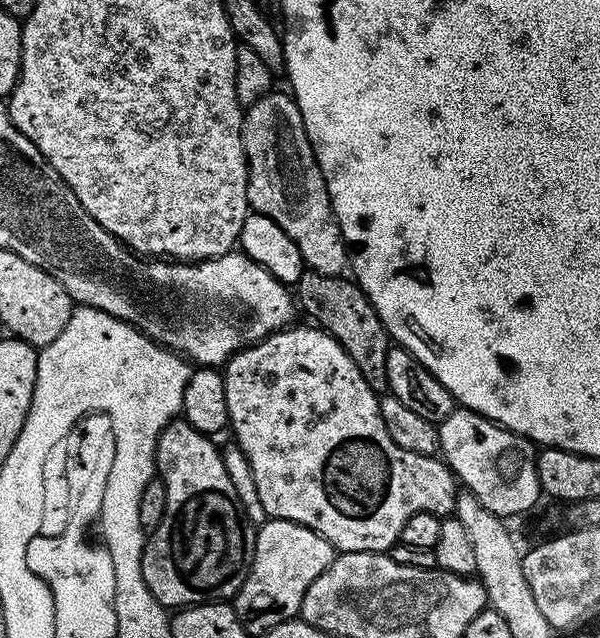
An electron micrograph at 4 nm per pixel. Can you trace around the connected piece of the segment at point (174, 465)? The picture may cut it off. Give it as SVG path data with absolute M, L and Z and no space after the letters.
M173 421L168 424L167 429L160 433L156 442L156 470L158 477L166 485L166 513L162 513L162 525L154 529L148 536L142 553L142 581L146 581L146 589L159 601L165 609L179 609L182 607L192 607L195 603L210 603L213 601L235 600L238 589L242 589L242 581L246 581L248 570L252 564L252 554L256 548L257 528L244 515L242 505L238 501L238 493L234 493L234 484L230 481L230 476L224 468L224 457L221 448L215 447L213 440L204 435L198 429L194 429L189 423L183 421Z

